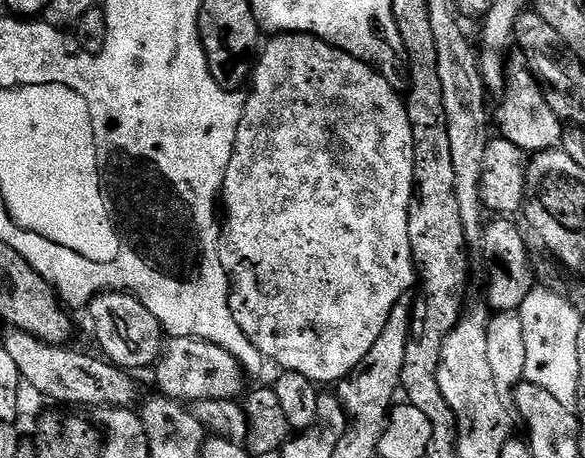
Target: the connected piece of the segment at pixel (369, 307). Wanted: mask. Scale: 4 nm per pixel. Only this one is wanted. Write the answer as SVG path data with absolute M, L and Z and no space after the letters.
M281 32L264 46L260 51L259 57L255 62L255 69L251 74L251 83L253 82L253 91L248 91L245 100L245 111L239 120L239 132L235 136L235 148L231 156L231 164L227 164L227 172L225 173L225 182L221 185L219 195L220 201L223 203L223 241L220 243L221 251L221 267L229 273L229 307L235 316L235 324L239 324L239 328L251 340L251 344L255 344L255 348L259 348L259 352L263 352L263 356L270 363L273 362L282 371L290 370L291 372L299 372L303 376L307 376L313 382L324 384L324 382L340 383L342 378L346 378L355 367L367 356L367 352L371 352L371 344L375 344L375 340L379 340L379 332L383 332L383 328L387 324L387 320L391 316L391 312L395 308L395 304L410 293L409 285L415 282L415 267L413 264L413 253L411 252L411 240L409 239L409 209L413 207L413 196L415 193L415 179L413 177L413 161L415 160L415 140L413 139L413 129L411 128L411 120L409 119L409 111L406 103L396 94L394 83L388 82L381 75L381 71L374 68L368 62L361 62L358 58L352 58L347 52L343 52L339 48L335 48L329 42L324 42L321 38L315 38L312 34L293 34L290 32Z

